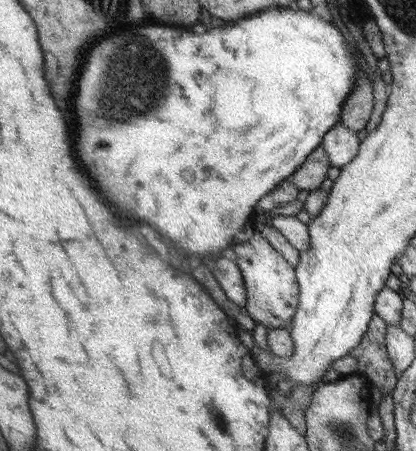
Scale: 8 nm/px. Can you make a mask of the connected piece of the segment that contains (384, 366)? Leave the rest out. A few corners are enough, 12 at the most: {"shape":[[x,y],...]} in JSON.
{"shape":[[373,313],[361,343],[350,353],[358,373],[385,395],[398,383],[388,357],[387,324]]}

